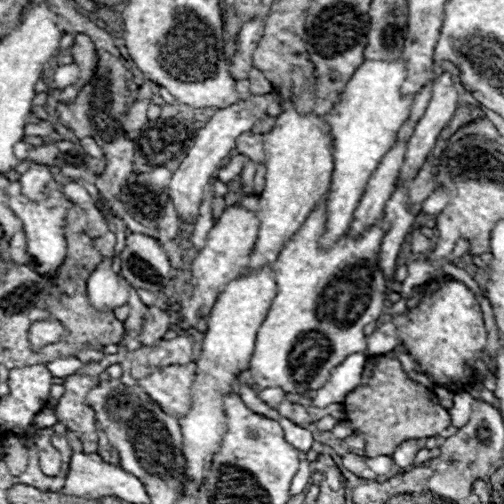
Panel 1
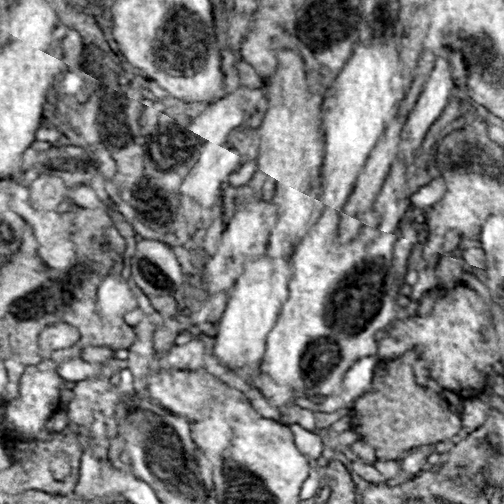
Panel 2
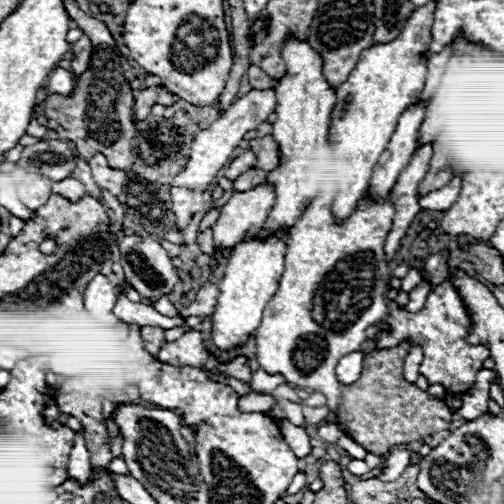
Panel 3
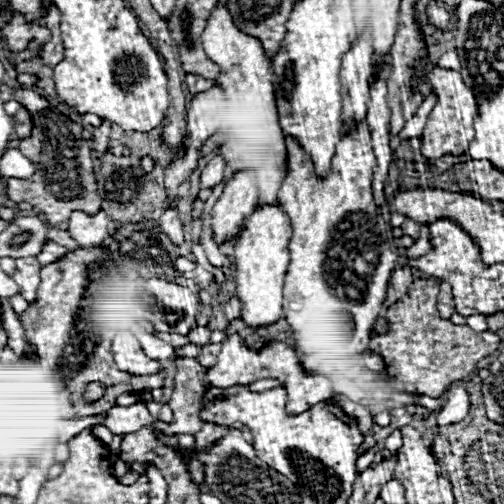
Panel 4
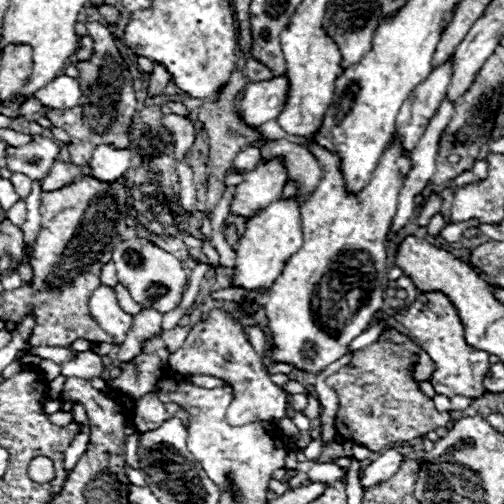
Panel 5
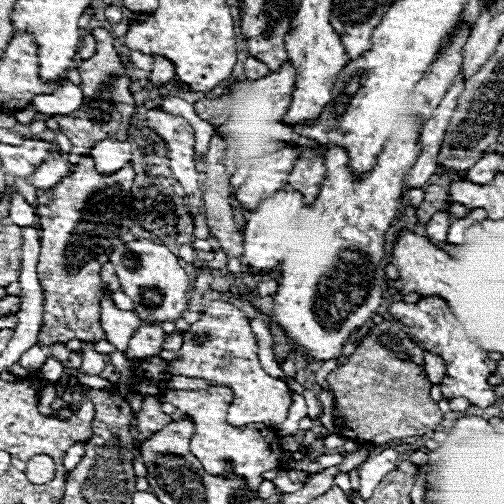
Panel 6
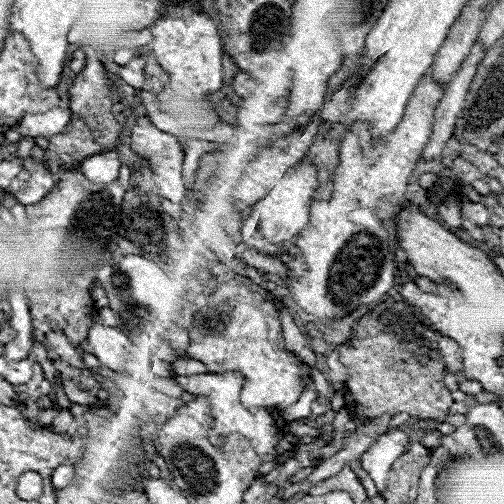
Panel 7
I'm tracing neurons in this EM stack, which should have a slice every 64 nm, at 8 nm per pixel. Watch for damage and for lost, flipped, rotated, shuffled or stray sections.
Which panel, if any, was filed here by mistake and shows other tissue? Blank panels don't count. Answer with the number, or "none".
none

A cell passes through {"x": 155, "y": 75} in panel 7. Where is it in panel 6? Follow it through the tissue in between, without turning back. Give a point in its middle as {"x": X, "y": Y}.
{"x": 164, "y": 71}

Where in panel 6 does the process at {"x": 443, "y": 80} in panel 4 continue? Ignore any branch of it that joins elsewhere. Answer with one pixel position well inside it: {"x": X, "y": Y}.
{"x": 494, "y": 198}

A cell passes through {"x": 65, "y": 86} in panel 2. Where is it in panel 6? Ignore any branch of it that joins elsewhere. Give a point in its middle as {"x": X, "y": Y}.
{"x": 68, "y": 98}

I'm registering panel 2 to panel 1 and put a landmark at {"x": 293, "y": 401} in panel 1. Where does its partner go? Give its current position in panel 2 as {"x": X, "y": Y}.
{"x": 303, "y": 406}

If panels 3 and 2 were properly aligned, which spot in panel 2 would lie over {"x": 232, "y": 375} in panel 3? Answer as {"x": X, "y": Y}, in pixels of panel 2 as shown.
{"x": 242, "y": 380}

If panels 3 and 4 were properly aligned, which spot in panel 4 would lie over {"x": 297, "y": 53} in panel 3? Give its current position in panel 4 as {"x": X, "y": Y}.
{"x": 225, "y": 50}

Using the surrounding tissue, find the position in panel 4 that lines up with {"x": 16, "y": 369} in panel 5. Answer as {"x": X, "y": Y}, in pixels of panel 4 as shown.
{"x": 72, "y": 444}

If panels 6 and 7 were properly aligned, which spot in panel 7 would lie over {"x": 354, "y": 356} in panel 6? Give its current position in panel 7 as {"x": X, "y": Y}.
{"x": 365, "y": 340}

